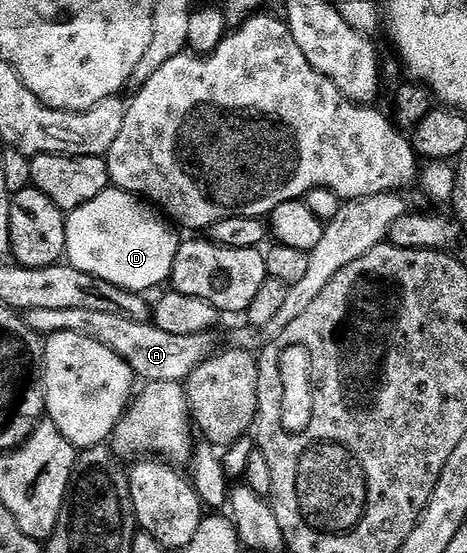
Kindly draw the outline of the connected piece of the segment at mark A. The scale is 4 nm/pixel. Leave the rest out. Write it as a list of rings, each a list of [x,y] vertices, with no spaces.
[[[84,306],[84,316],[92,316],[92,320],[80,320],[80,324],[72,324],[70,332],[86,334],[87,337],[94,337],[116,349],[120,356],[131,363],[133,373],[139,379],[141,377],[141,381],[185,381],[198,365],[219,351],[220,345],[215,331],[171,334],[154,322],[133,320],[123,313],[108,308],[101,309],[98,306]]]

